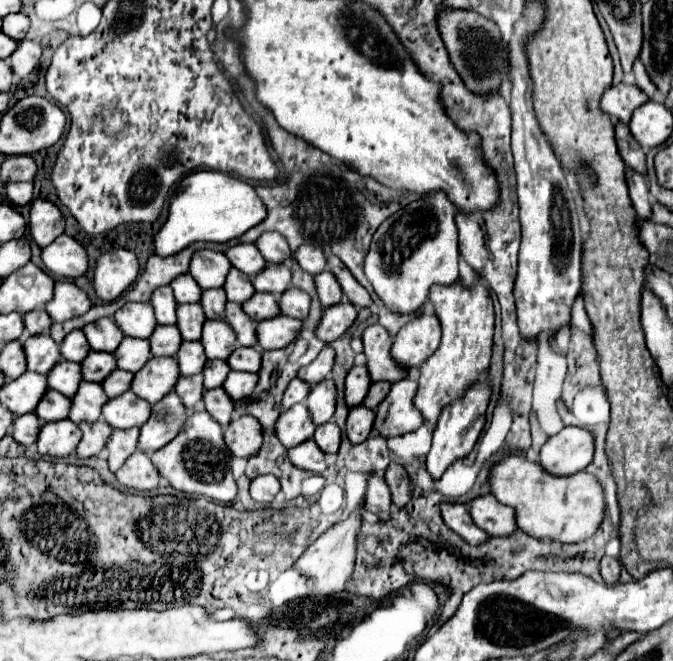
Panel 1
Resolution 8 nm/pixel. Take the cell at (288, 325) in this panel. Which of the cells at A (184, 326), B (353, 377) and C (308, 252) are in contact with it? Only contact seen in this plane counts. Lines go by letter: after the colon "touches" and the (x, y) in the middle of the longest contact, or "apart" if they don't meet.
A: apart
B: apart
C: apart

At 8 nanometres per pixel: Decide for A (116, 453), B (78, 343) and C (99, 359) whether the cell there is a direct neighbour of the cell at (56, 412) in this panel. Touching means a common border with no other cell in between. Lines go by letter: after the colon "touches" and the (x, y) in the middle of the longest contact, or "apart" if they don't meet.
A: apart
B: apart
C: apart

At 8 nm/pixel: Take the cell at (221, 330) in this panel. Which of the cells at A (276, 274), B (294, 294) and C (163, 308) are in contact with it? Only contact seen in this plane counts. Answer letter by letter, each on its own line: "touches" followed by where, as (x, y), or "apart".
A: apart
B: apart
C: apart

